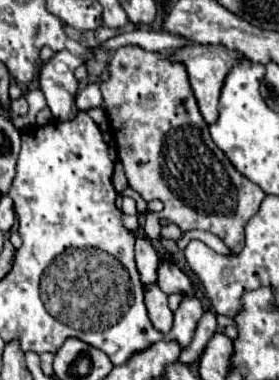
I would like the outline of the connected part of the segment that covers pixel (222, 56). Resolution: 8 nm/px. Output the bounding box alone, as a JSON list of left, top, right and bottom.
[170,44,244,124]

